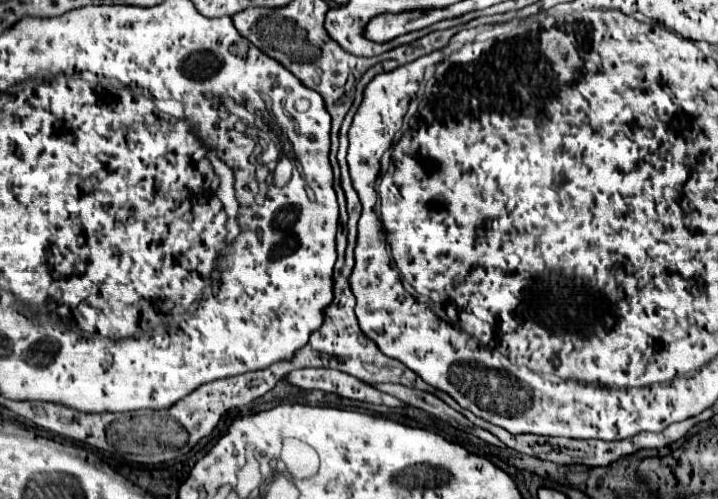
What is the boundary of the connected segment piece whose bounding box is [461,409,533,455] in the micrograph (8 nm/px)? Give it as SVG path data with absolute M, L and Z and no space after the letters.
M461 409L461 413L473 423L473 425L477 425L477 427L483 427L483 429L487 429L487 431L491 431L495 437L499 437L509 449L515 449L515 451L519 451L519 453L523 453L523 455L527 455L527 439L529 437L533 437L533 435L511 435L509 431L505 431L505 429L499 429L499 427L495 427L495 425L491 425L491 423L487 423L487 421L483 421L483 419L479 419L479 417L475 417L473 413L469 413L469 411L465 411L465 409Z

